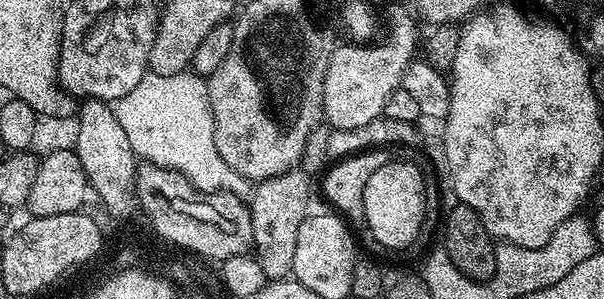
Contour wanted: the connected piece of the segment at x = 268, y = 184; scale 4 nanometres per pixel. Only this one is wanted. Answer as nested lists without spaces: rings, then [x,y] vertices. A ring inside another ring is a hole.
[[[294,169],[283,173],[279,177],[260,180],[253,191],[253,199],[248,200],[249,212],[251,213],[251,229],[253,230],[252,250],[255,252],[255,258],[259,265],[263,267],[263,273],[269,281],[280,281],[290,278],[295,265],[295,240],[299,237],[299,225],[307,217],[305,211],[305,198],[309,195],[310,176],[306,175],[304,170]]]

